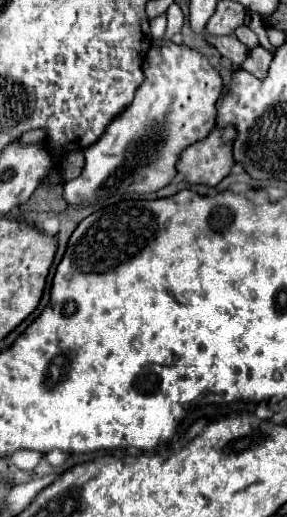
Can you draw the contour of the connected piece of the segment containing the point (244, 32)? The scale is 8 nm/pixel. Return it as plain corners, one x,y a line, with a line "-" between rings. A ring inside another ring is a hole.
241,25
241,27
235,31
235,35
237,35
237,39
239,39
243,45
247,45
247,49
255,49
255,47
259,47
259,39
257,39
257,35
255,35
247,25

